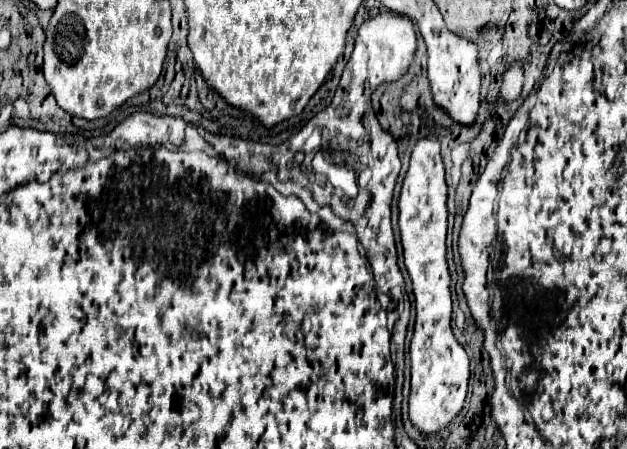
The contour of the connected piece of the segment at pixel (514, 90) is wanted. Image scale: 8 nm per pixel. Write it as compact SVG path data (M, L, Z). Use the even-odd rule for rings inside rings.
M514 64L506 74L504 74L504 84L502 84L502 100L504 102L514 102L520 94L522 88L522 66Z

